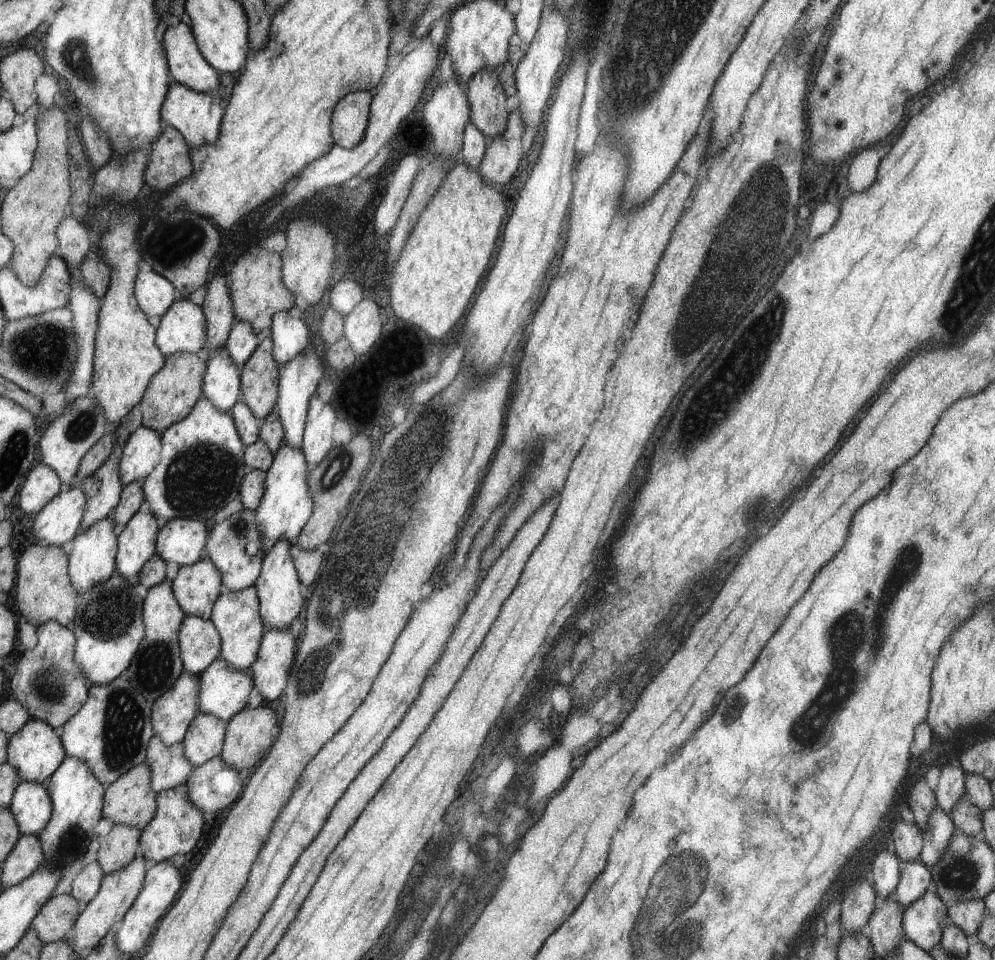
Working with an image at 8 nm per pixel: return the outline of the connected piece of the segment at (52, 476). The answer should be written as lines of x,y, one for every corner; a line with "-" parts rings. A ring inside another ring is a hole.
36,464
20,488
20,508
26,514
39,514
63,489
64,482
50,465

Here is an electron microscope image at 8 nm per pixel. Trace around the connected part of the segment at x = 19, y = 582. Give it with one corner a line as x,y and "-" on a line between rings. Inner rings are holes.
39,542
17,558
17,577
14,587
16,608
21,617
37,628
51,620
58,621
70,629
70,624
78,614
79,592
69,576
69,556
60,545
48,545

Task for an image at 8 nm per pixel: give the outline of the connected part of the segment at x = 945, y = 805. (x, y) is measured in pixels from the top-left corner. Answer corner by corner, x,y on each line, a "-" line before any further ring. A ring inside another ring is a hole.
946,766
940,775
935,795
937,806
948,814
952,813
966,792
966,774
958,766

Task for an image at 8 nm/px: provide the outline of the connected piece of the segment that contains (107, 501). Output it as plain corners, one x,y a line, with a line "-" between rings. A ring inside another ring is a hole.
124,418
114,428
115,443
106,462
80,483
88,496
87,510
80,532
99,520
112,516
115,508
119,506
124,488
121,481
120,460
124,445
131,436
130,421

